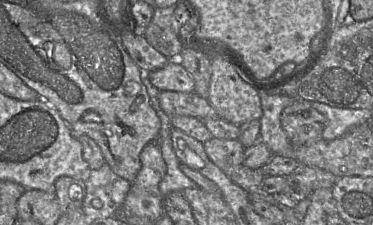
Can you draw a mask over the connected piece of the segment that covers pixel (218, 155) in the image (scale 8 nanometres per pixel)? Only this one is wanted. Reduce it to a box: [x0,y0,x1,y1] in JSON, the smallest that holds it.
[203,137,265,194]

